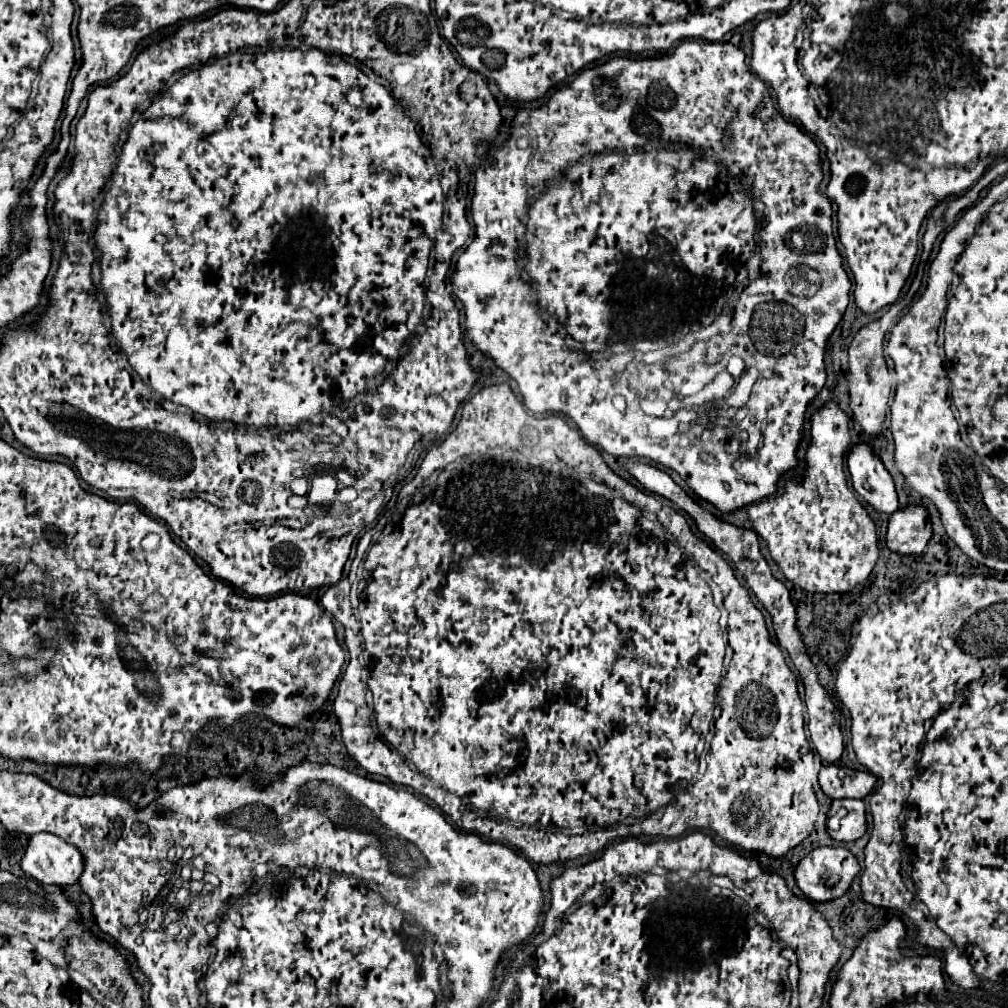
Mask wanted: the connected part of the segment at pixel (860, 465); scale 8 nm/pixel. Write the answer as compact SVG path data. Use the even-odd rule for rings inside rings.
M857 443L849 449L847 467L853 479L853 489L877 511L893 513L899 509L897 493L891 475L881 459L873 453L871 445Z

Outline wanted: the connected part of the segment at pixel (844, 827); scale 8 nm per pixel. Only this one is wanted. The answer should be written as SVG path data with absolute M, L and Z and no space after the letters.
M839 799L839 801L833 801L831 813L835 813L837 807L845 807L847 815L839 821L841 823L839 831L829 831L829 835L835 841L855 841L855 839L859 839L867 831L863 801L859 801L859 799Z

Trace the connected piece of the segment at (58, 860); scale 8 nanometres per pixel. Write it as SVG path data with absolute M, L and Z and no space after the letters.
M31 835L27 851L21 859L21 869L27 877L43 885L73 885L83 873L83 855L77 847L51 835Z

